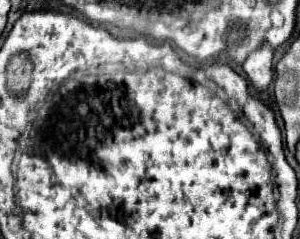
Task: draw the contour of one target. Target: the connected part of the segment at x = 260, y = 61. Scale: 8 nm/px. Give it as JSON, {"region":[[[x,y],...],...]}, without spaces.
{"region":[[[262,42],[242,64],[250,84],[254,84],[258,90],[264,90],[272,80],[272,54],[274,52],[268,42]]]}

